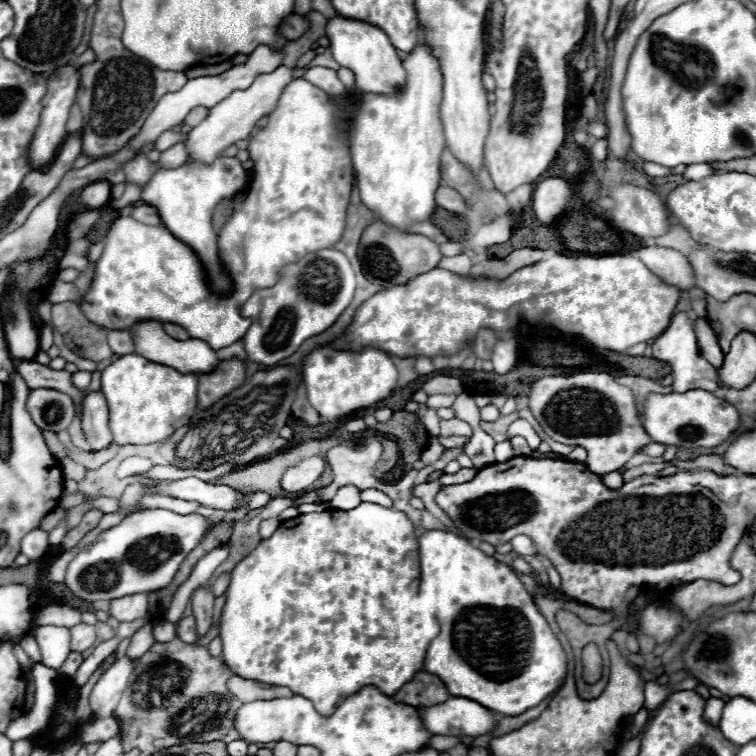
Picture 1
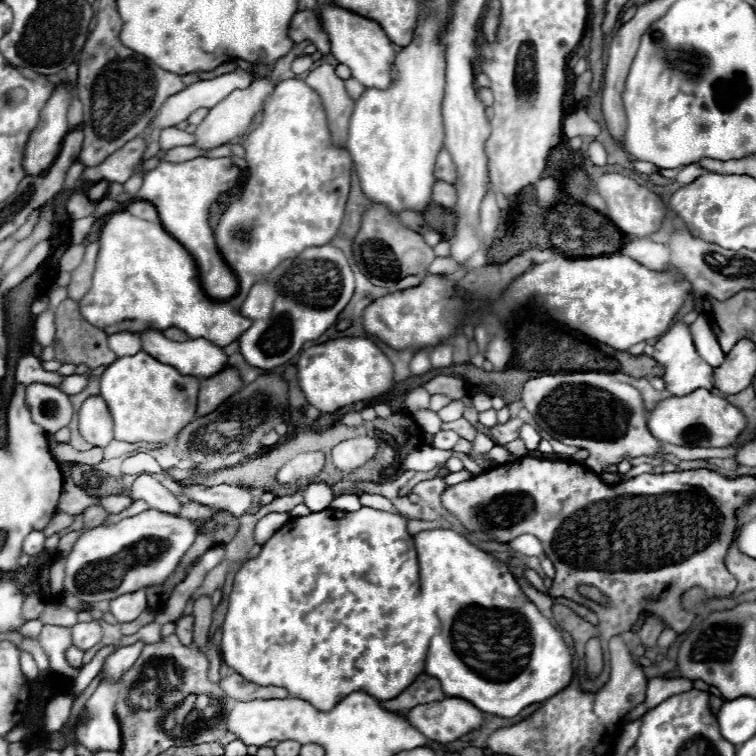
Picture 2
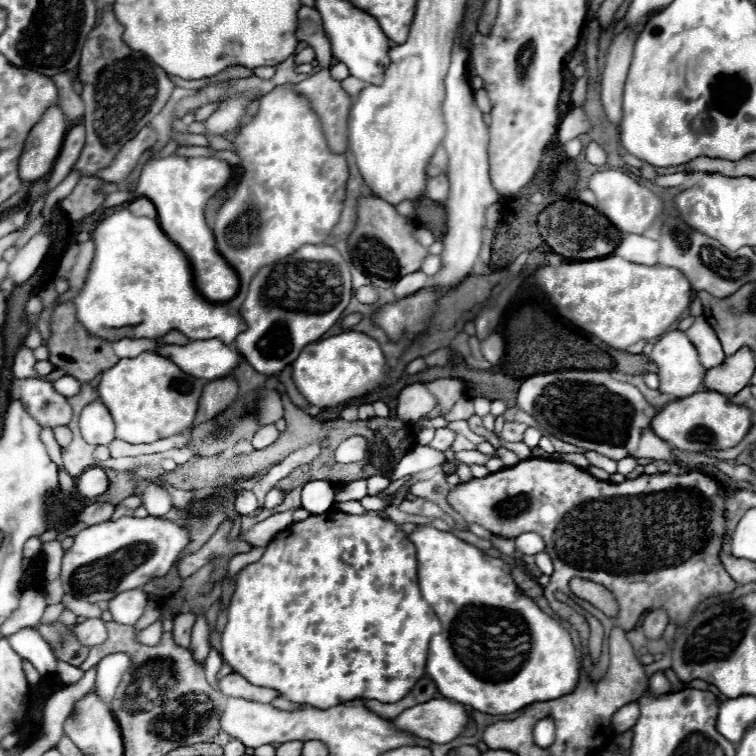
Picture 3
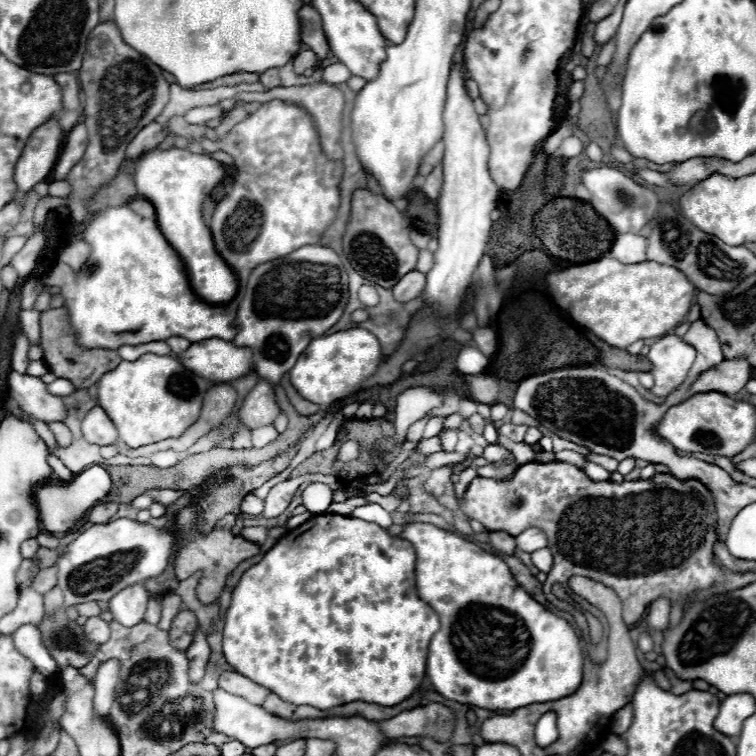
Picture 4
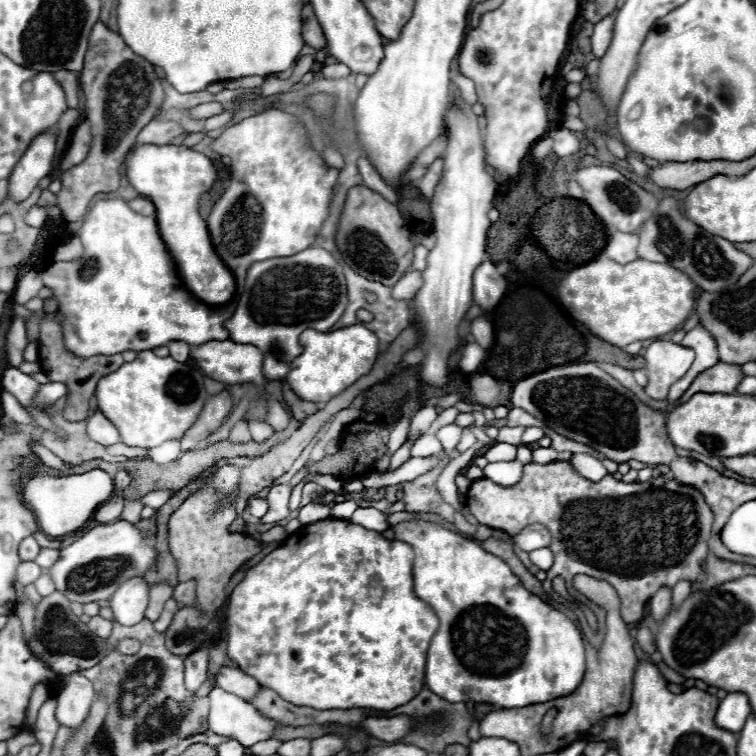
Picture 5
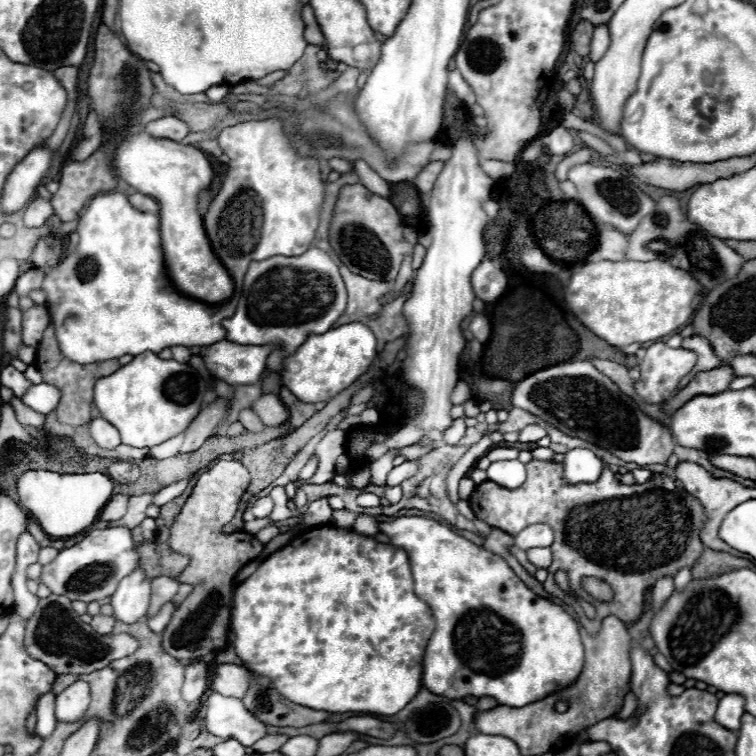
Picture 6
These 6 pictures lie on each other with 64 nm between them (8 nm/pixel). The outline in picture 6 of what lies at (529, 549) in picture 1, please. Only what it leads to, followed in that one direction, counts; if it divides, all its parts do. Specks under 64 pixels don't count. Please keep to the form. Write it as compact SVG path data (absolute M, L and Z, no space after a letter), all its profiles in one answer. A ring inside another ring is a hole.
M534 524L534 526L528 526L524 528L520 534L514 536L514 544L522 550L528 550L528 548L536 548L536 546L550 546L554 540L554 534L550 530L550 526L546 524Z

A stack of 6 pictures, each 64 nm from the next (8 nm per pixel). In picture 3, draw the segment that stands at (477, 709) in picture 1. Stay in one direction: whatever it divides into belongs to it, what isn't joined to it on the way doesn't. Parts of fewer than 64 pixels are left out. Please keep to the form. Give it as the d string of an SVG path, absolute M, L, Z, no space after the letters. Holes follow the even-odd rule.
M430 700L404 710L392 720L392 724L398 730L410 732L418 738L446 744L462 732L468 716L470 714L464 704L456 704L450 700Z

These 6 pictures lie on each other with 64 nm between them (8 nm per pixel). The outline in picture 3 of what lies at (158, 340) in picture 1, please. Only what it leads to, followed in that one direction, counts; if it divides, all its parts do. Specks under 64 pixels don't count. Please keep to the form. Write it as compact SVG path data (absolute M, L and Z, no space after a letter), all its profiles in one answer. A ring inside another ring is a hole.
M216 338L194 340L186 346L164 344L158 354L170 358L186 374L192 374L196 378L206 378L206 380L216 380L232 374L242 358L242 354L230 350L228 344Z

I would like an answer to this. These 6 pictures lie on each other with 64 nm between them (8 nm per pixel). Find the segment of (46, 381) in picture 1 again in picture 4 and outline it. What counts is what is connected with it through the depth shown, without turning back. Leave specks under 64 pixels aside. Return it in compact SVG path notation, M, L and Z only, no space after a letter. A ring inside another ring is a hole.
M18 332L16 334L16 340L14 340L14 348L12 348L12 358L10 358L10 364L12 364L12 370L24 374L26 372L26 366L28 366L28 338L24 332Z

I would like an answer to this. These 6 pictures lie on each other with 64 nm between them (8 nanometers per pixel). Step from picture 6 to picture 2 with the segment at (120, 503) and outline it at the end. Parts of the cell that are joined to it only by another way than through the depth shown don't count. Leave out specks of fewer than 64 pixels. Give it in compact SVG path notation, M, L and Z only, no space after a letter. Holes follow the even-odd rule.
M88 506L84 512L82 512L82 516L84 516L84 530L88 530L88 528L94 528L94 526L100 526L100 524L104 524L104 520L110 516L102 506Z

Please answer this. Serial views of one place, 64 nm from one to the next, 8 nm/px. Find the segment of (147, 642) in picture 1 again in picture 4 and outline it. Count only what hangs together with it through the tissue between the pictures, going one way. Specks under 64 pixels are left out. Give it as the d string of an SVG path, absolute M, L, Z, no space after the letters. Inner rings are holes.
M108 660L100 666L100 670L96 674L94 706L96 706L96 712L100 716L106 716L112 702L114 702L114 688L116 688L116 682L118 682L118 668L120 666L112 666L112 660Z

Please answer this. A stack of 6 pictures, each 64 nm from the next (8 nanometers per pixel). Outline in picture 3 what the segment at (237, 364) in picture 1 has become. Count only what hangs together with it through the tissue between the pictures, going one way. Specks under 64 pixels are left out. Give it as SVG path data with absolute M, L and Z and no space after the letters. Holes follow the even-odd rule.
M232 376L208 382L202 390L198 414L196 414L192 428L206 422L206 420L216 418L218 414L222 414L236 400L236 394L238 394L238 384Z

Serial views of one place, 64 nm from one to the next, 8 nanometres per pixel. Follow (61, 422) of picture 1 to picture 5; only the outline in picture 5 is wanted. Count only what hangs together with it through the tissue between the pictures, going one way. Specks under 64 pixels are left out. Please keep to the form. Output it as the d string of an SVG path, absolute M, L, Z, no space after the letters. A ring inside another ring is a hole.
M6 368L2 376L2 386L12 392L22 406L30 406L30 398L36 394L40 384L18 368Z

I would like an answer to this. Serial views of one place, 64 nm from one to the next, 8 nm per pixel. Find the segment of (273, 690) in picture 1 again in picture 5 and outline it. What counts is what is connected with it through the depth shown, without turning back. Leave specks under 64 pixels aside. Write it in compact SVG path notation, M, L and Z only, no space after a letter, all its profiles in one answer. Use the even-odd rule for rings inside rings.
M230 666L220 668L218 678L216 678L216 686L230 692L230 694L236 694L244 700L252 698L258 692L258 682L252 676L244 674L240 668L230 668Z

